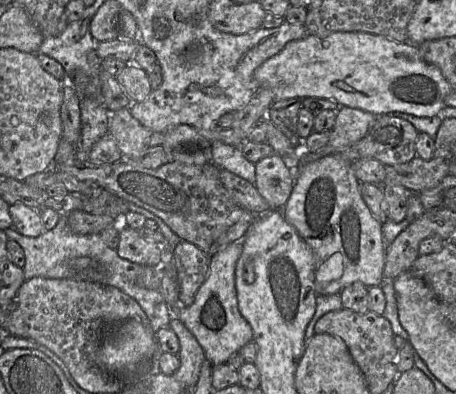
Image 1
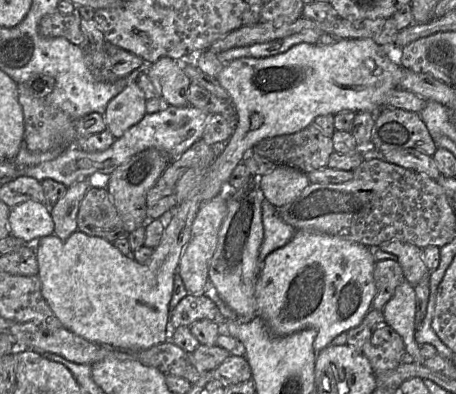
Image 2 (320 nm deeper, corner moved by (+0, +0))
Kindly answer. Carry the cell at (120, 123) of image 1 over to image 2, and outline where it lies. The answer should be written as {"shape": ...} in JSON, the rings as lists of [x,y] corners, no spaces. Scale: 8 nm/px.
{"shape":[[[135,81],[130,82],[107,104],[103,118],[106,129],[115,139],[120,138],[146,114],[146,97]]]}

